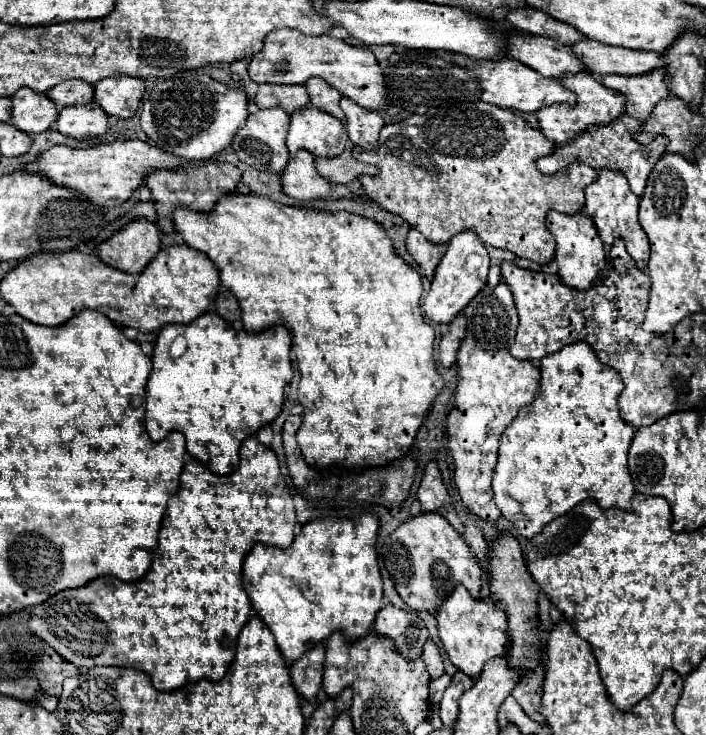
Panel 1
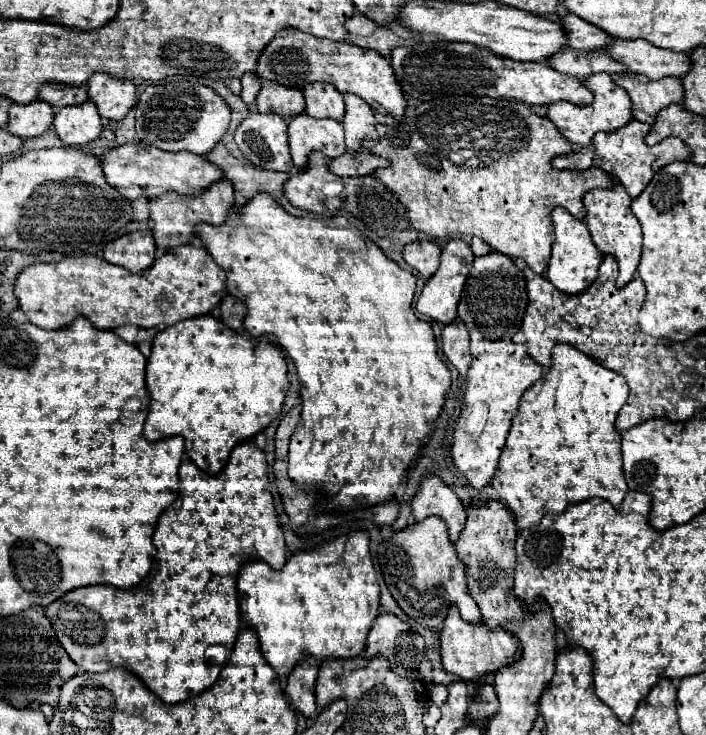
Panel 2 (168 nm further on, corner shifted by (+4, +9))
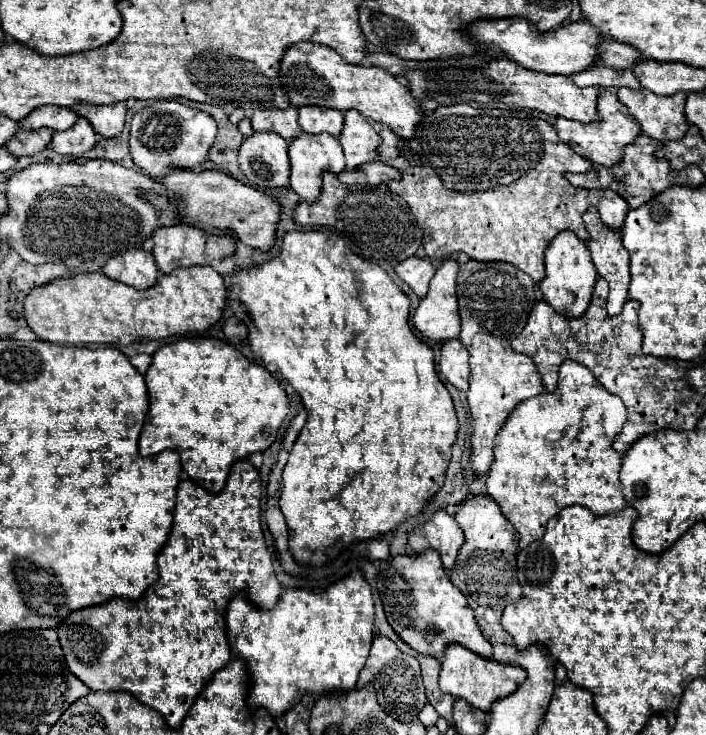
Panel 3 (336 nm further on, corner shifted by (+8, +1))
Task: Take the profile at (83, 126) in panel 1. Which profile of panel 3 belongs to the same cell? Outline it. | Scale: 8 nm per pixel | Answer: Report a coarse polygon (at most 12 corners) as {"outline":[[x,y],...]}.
{"outline":[[84,118],[52,134],[52,150],[80,158],[96,132]]}

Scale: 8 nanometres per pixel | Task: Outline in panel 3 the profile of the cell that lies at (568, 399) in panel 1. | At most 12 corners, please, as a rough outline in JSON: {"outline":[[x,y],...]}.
{"outline":[[586,366],[518,404],[488,496],[520,536],[626,506],[624,402]]}

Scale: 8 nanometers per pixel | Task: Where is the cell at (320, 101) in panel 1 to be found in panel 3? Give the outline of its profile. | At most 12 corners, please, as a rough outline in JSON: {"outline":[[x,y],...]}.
{"outline":[[320,106],[300,108],[300,128],[306,134],[340,136],[340,110]]}

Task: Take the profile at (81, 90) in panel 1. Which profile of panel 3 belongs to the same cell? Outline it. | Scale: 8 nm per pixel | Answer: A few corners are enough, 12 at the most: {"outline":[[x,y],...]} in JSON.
{"outline":[[40,106],[20,120],[24,130],[68,130],[76,112],[60,106]]}

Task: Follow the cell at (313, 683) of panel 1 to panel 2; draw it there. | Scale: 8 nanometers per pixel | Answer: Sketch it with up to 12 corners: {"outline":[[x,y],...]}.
{"outline":[[294,668],[286,678],[292,708],[316,718],[318,668]]}

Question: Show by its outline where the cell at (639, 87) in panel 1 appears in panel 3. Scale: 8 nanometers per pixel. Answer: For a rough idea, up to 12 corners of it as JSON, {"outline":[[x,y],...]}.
{"outline":[[618,88],[616,96],[660,142],[684,138],[686,92],[658,96]]}

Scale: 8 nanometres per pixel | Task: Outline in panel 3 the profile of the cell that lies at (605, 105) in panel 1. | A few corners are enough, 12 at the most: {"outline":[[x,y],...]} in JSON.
{"outline":[[602,90],[602,120],[558,118],[556,132],[592,164],[614,166],[642,134],[616,94]]}

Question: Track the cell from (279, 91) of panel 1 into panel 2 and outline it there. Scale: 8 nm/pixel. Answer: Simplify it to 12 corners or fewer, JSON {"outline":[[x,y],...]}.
{"outline":[[264,80],[256,96],[260,112],[290,118],[304,110],[296,88]]}

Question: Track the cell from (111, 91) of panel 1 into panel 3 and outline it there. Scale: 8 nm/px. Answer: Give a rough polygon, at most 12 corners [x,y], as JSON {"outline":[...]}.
{"outline":[[126,102],[112,106],[76,104],[102,138],[116,138],[124,130]]}

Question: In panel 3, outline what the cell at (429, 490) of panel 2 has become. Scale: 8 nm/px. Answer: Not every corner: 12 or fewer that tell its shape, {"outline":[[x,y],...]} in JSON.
{"outline":[[444,510],[414,530],[410,552],[432,548],[446,570],[454,568],[464,536]]}

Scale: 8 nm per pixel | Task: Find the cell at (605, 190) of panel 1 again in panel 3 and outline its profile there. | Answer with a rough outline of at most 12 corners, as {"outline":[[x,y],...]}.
{"outline":[[584,214],[596,272],[610,284],[608,314],[628,300],[630,256],[622,234]]}

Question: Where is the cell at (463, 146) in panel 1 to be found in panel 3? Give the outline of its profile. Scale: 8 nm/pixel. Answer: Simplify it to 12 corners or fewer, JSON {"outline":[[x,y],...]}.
{"outline":[[440,106],[380,160],[430,258],[540,282],[562,230],[588,240],[612,190],[524,110]]}

